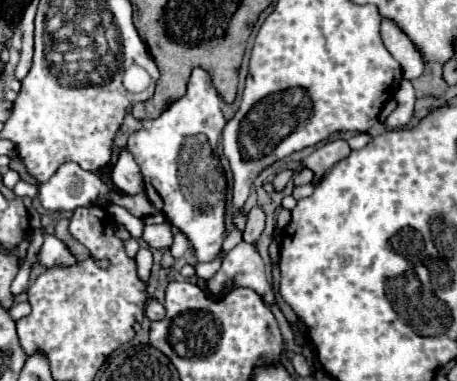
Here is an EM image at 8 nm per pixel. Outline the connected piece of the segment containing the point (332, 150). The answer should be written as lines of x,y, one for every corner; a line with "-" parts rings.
334,139
334,141
328,141
326,145
318,147
314,153
310,153
308,157
304,157
300,161
300,165
306,169
310,169
314,173
314,179
312,179
312,185
316,187
320,177
326,175
340,159
348,157
351,149
348,147
348,143
344,139

